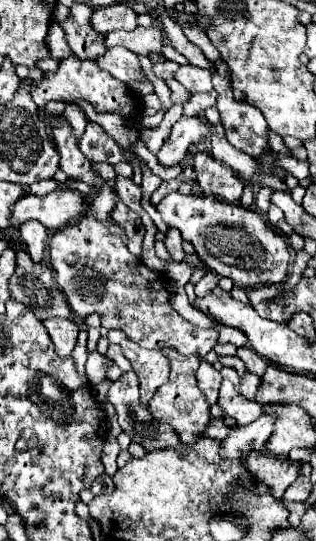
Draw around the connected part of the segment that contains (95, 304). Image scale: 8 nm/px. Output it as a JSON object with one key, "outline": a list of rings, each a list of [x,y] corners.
{"outline":[[[58,123],[52,131],[56,149],[60,153],[60,169],[74,179],[90,183],[98,189],[90,203],[86,217],[76,225],[66,225],[56,231],[50,239],[50,265],[56,273],[56,283],[66,295],[66,301],[76,317],[88,317],[98,313],[102,317],[102,327],[122,329],[130,339],[140,343],[140,347],[154,349],[158,343],[178,349],[182,355],[206,357],[206,353],[216,345],[216,329],[200,329],[186,321],[172,307],[172,293],[166,289],[164,275],[150,271],[140,257],[132,255],[128,249],[126,231],[112,221],[110,213],[116,205],[116,193],[100,177],[90,171],[90,161],[80,153],[78,141],[66,123]]]}

